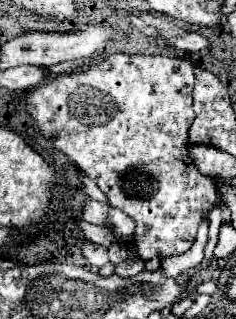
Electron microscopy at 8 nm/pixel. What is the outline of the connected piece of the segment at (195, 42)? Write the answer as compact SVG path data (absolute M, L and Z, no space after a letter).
M190 32L190 34L184 34L184 36L180 36L180 38L176 38L176 40L172 40L170 42L174 48L178 48L178 50L188 50L188 52L198 52L198 50L202 50L202 48L208 48L208 40L202 36L202 34L198 34L198 32Z

